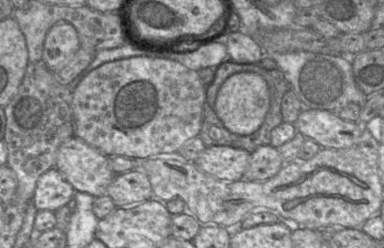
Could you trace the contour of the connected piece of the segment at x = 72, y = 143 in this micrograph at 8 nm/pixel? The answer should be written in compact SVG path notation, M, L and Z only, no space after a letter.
M75 136L60 145L55 167L76 192L85 192L93 197L106 195L109 185L116 176L110 167L110 157Z

